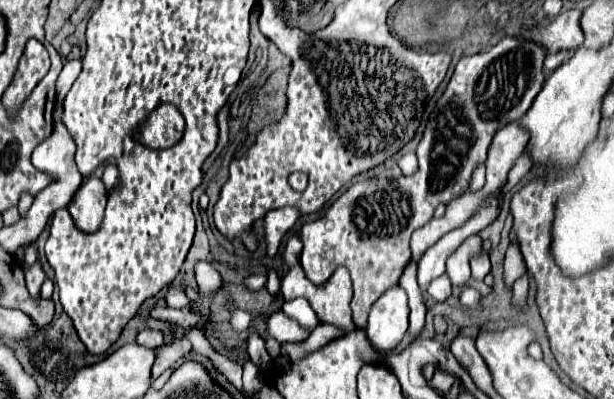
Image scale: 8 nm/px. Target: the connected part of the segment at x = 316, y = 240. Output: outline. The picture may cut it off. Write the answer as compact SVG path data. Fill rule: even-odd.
M504 36L488 52L462 58L456 64L446 92L434 108L436 114L430 116L418 146L420 170L414 176L404 178L400 186L402 196L408 200L408 208L382 208L376 212L376 202L372 206L372 178L368 178L352 184L338 200L334 200L328 214L300 228L298 236L306 242L300 264L312 282L326 282L336 266L346 266L350 270L354 282L352 316L358 328L366 326L370 306L384 290L398 282L404 266L410 262L412 232L432 218L434 208L440 202L448 204L468 190L472 170L478 162L486 160L494 134L526 114L544 84L544 58L546 48L540 48L534 40L516 36ZM362 266L368 268L366 274L362 274Z

